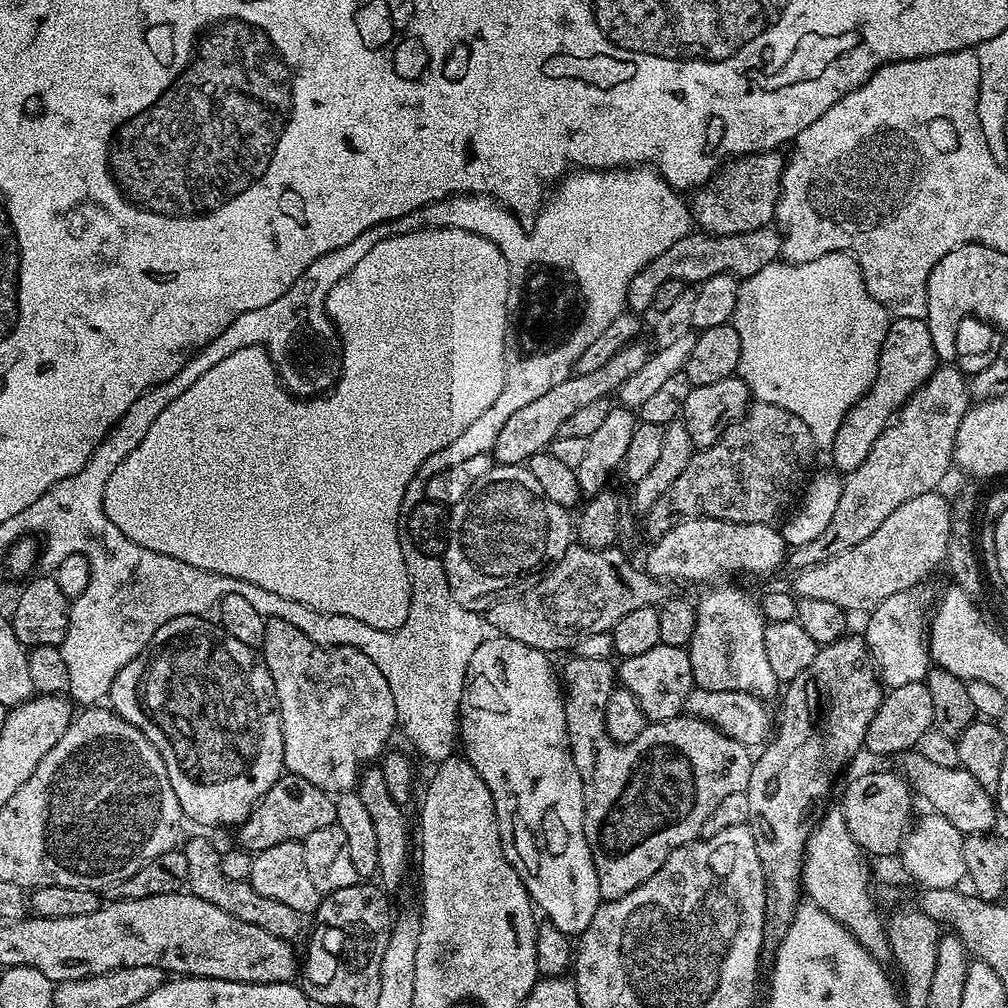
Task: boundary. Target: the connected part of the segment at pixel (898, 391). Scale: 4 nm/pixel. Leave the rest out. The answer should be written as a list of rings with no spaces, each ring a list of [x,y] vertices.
[[[896,318],[889,323],[872,389],[848,411],[830,449],[832,460],[837,464],[833,465],[841,473],[847,474],[862,466],[862,461],[866,454],[870,454],[870,446],[874,446],[878,434],[882,434],[896,411],[927,382],[937,366],[934,342],[930,342],[930,330],[925,321]]]

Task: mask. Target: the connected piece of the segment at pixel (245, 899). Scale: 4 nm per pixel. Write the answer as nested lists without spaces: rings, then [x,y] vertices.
[[[196,836],[188,845],[183,845],[182,851],[188,871],[186,888],[193,896],[226,910],[226,914],[234,914],[234,918],[242,918],[242,922],[250,922],[250,926],[260,926],[271,936],[295,941],[295,936],[300,932],[301,912],[291,906],[282,906],[282,902],[274,902],[274,898],[262,898],[262,894],[258,894],[258,890],[254,890],[247,880],[226,878],[226,874],[220,872],[220,852],[210,841]]]

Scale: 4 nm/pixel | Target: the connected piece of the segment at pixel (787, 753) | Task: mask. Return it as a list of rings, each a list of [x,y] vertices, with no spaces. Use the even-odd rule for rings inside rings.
[[[845,634],[834,642],[817,647],[814,662],[810,662],[802,677],[802,684],[800,680],[789,680],[785,688],[788,689],[785,690],[784,701],[780,704],[780,725],[777,728],[775,725],[770,742],[763,745],[764,753],[755,757],[746,789],[751,819],[761,820],[768,830],[768,840],[760,838],[756,841],[764,880],[768,883],[768,912],[764,915],[764,947],[768,950],[779,948],[786,938],[786,932],[790,930],[790,924],[794,922],[797,908],[802,903],[804,848],[808,845],[808,835],[814,827],[816,807],[831,794],[836,775],[851,762],[852,755],[865,747],[867,727],[878,714],[879,706],[886,695],[885,685],[878,679],[878,672],[867,645],[859,635],[851,634]],[[803,684],[804,696],[812,700],[814,707],[820,708],[824,704],[824,712],[816,716],[820,728],[800,728],[800,686]]]

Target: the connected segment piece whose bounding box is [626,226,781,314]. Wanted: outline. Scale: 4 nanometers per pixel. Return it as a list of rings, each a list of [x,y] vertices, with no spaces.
[[[769,226],[750,230],[746,234],[726,234],[725,236],[710,236],[699,230],[678,238],[674,246],[662,250],[658,258],[646,262],[634,278],[630,278],[628,287],[627,311],[633,314],[647,313],[652,306],[654,290],[667,280],[683,280],[685,285],[698,286],[703,280],[721,276],[727,272],[730,275],[743,278],[758,274],[762,266],[773,263],[780,256],[780,233],[775,227]]]

